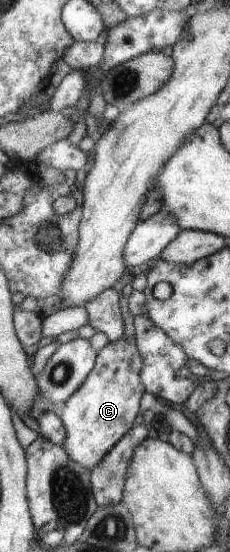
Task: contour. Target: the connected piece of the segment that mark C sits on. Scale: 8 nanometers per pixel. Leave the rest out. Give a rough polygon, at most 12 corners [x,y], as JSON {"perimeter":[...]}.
{"perimeter":[[123,335],[64,399],[61,447],[86,470],[135,415],[141,356]]}

